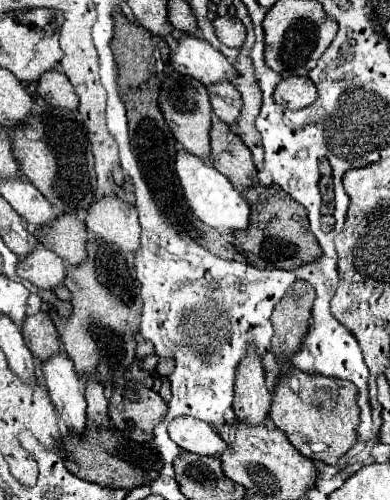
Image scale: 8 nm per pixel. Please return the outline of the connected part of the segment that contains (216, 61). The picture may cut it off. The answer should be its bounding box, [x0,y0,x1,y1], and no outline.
[171,38,237,86]

